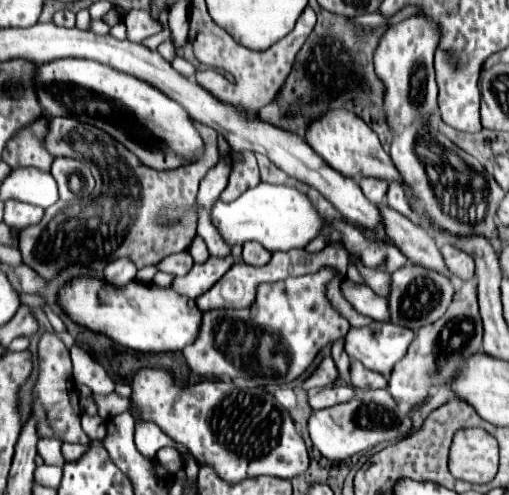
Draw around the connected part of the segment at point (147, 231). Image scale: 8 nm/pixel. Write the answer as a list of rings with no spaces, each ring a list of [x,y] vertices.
[[[50,115],[44,137],[46,151],[52,157],[90,161],[96,187],[90,195],[88,207],[68,209],[64,201],[58,201],[44,211],[38,225],[20,231],[20,253],[24,263],[42,279],[50,281],[58,277],[62,269],[74,263],[102,273],[110,261],[128,257],[138,269],[142,269],[156,265],[172,253],[188,251],[196,237],[196,221],[184,221],[180,229],[156,229],[156,225],[152,225],[152,217],[156,217],[156,209],[160,209],[160,205],[192,205],[192,201],[196,201],[200,179],[210,167],[216,165],[220,157],[216,131],[202,123],[196,125],[200,125],[200,131],[204,133],[204,141],[208,141],[204,157],[200,157],[200,161],[194,165],[186,165],[184,169],[156,171],[136,161],[136,157],[132,157],[124,145],[116,145],[116,141],[112,141],[112,137],[108,137],[102,129],[84,125],[76,119]]]

